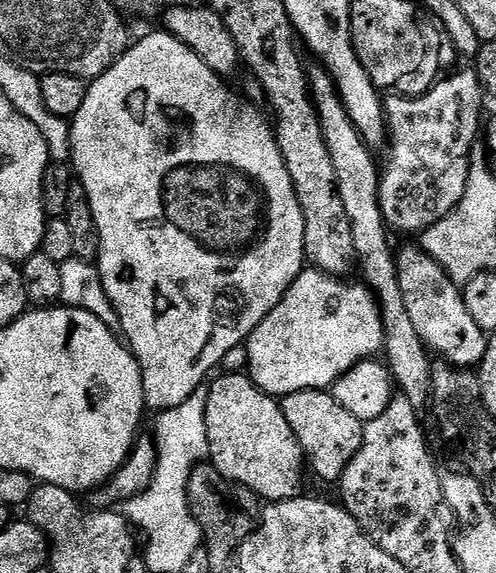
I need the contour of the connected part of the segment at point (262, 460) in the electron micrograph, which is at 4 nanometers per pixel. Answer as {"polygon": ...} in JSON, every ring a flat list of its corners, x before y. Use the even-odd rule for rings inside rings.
{"polygon":[[236,372,229,376,217,375,207,385,206,434,210,463,218,470,218,474,234,484,246,486,261,501,292,500,301,495,303,489,300,487,304,484,304,472,306,476,304,451,298,446,298,438,294,438,294,430,290,430,290,422,286,422,286,414,282,414,280,400,260,389,251,375,243,375,239,376]]}

